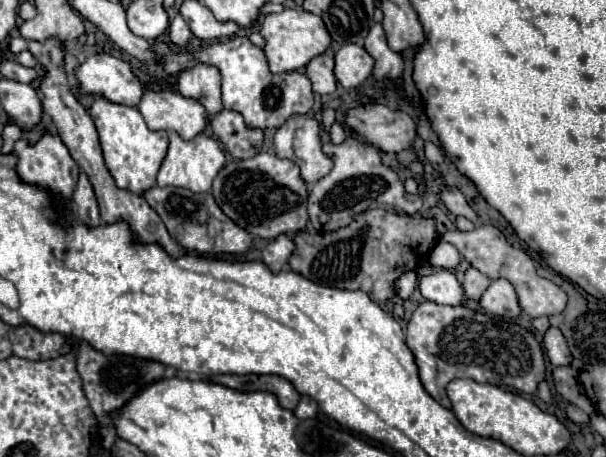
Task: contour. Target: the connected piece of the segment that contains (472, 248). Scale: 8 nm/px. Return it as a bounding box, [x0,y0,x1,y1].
[441,226,567,318]

